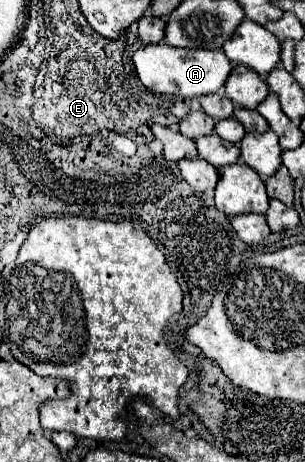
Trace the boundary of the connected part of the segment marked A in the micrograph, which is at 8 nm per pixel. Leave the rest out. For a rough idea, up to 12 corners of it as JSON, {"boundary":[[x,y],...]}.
{"boundary":[[146,45],[132,55],[142,85],[182,99],[218,93],[224,51]]}

